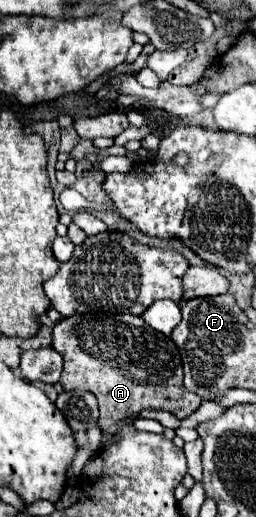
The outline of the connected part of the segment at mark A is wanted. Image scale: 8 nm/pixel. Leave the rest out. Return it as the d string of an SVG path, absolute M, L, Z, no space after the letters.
M73 314L69 318L61 318L53 326L53 344L63 358L63 374L61 384L65 390L87 390L99 402L99 426L109 428L123 420L127 414L139 414L143 410L167 410L173 412L179 420L193 414L201 400L197 394L187 392L183 388L183 366L181 356L175 342L155 332L145 324L141 316L133 314Z

